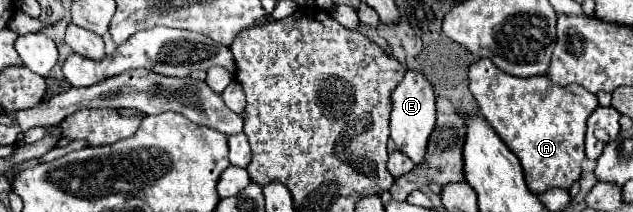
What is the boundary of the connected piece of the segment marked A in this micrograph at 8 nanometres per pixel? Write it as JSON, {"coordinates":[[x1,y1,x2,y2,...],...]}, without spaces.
{"coordinates":[[479,59,469,67,469,89,473,97,477,99,481,115,491,123,491,127,497,131,503,143,521,161,525,181,531,193,539,195,553,187,569,189,581,177,581,161,585,159,585,153,583,153,585,121,599,105,593,93,585,91,583,87,577,87,575,83,571,83,569,87,553,85,547,75,541,75,541,77,537,75,537,77,527,77,527,79,511,77,505,71,497,69,489,59]]}

